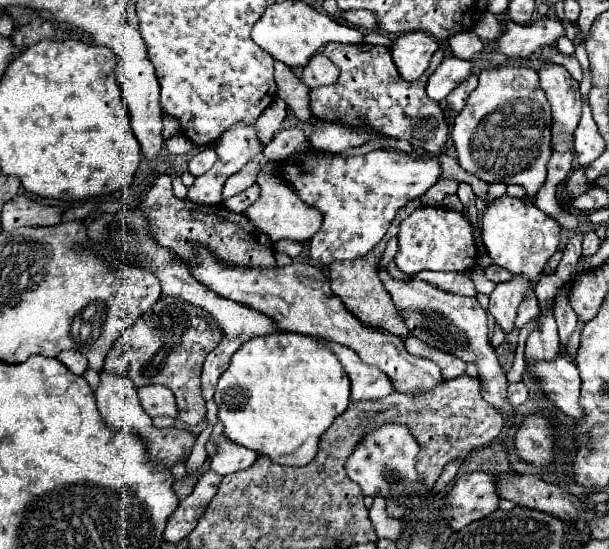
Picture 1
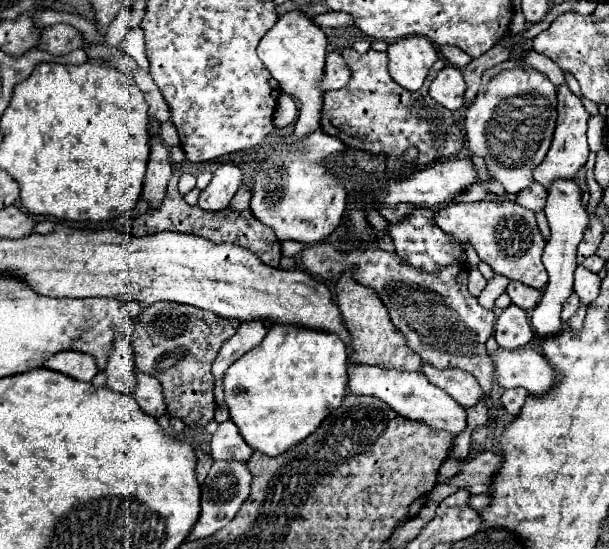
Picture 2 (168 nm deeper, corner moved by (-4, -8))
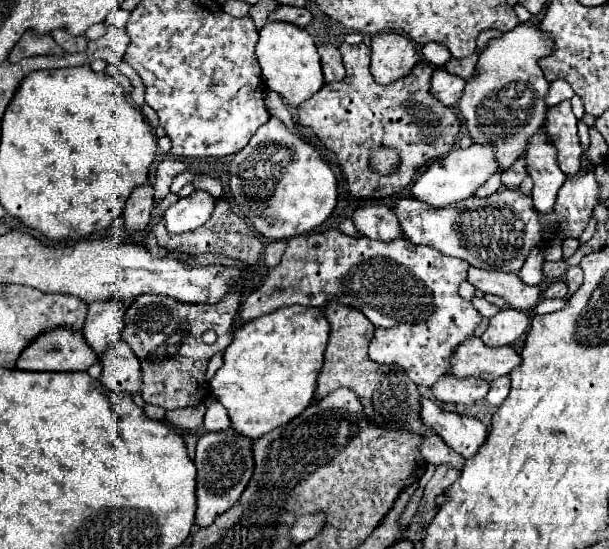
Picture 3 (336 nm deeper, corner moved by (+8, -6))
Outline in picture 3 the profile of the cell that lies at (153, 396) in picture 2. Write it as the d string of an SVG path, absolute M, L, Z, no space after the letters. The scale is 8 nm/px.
M118 338L102 354L102 366L102 382L108 390L124 390L128 394L140 392L140 362L124 338Z

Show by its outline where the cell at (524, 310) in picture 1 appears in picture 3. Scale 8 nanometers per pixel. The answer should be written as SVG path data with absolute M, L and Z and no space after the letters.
M470 268L467 280L470 280L470 284L476 290L480 290L484 294L502 296L508 306L518 308L518 310L534 308L540 302L540 288L522 284L522 280L516 274Z

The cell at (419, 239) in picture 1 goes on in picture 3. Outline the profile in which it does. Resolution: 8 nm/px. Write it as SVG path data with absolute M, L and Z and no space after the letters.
M364 206L352 214L352 222L356 230L368 238L392 240L402 236L400 226L396 222L396 214L388 206Z

